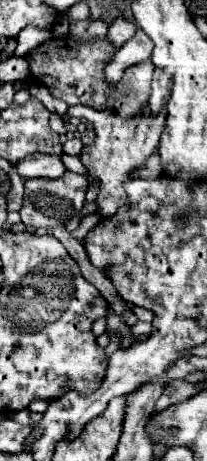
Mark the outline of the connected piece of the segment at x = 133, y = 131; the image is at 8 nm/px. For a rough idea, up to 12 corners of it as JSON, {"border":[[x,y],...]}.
{"border":[[71,106],[97,134],[81,158],[101,180],[101,220],[127,204],[123,182],[159,146],[167,108],[121,118]]}

